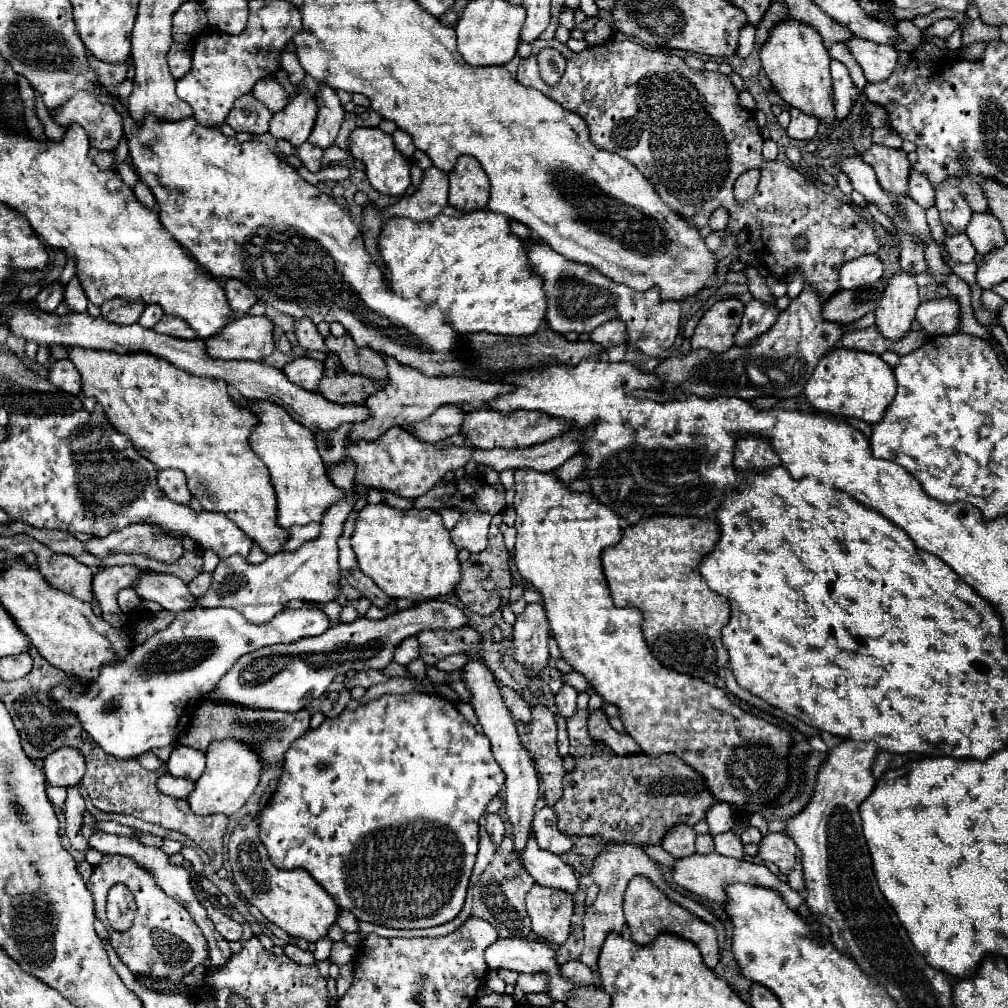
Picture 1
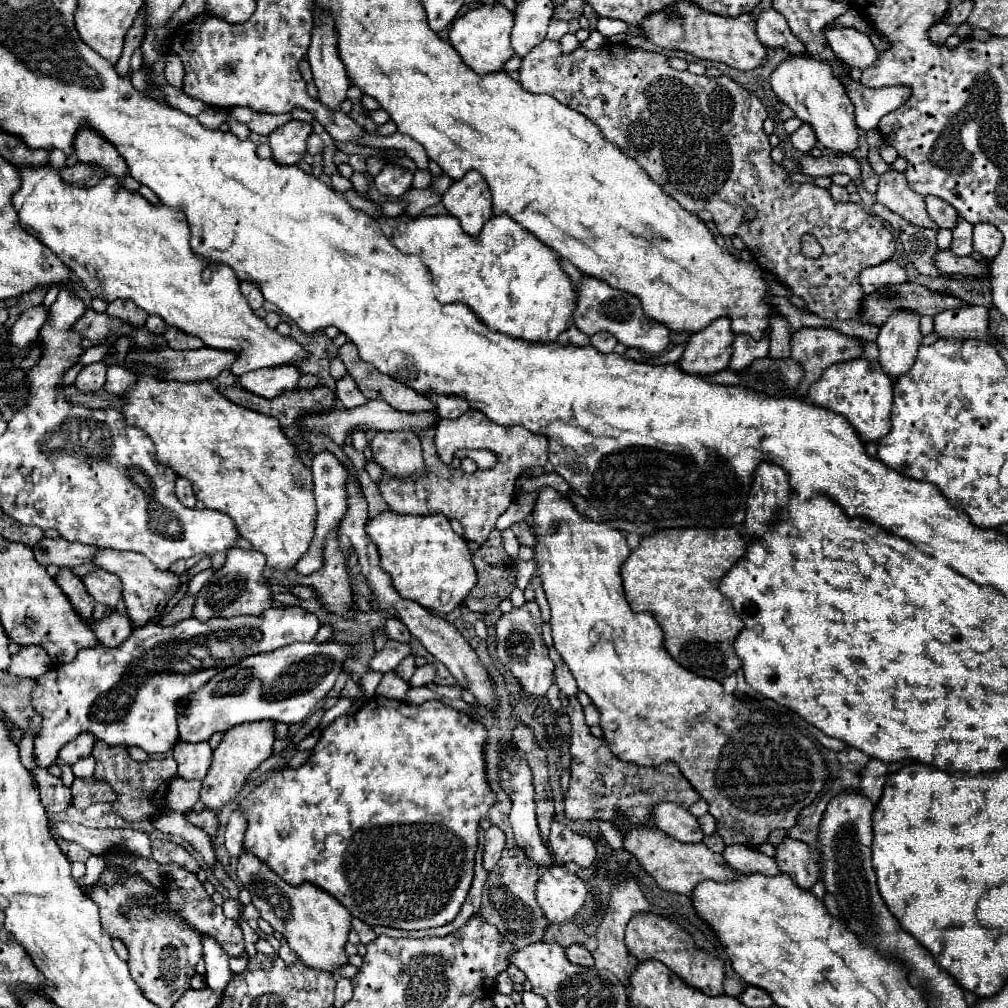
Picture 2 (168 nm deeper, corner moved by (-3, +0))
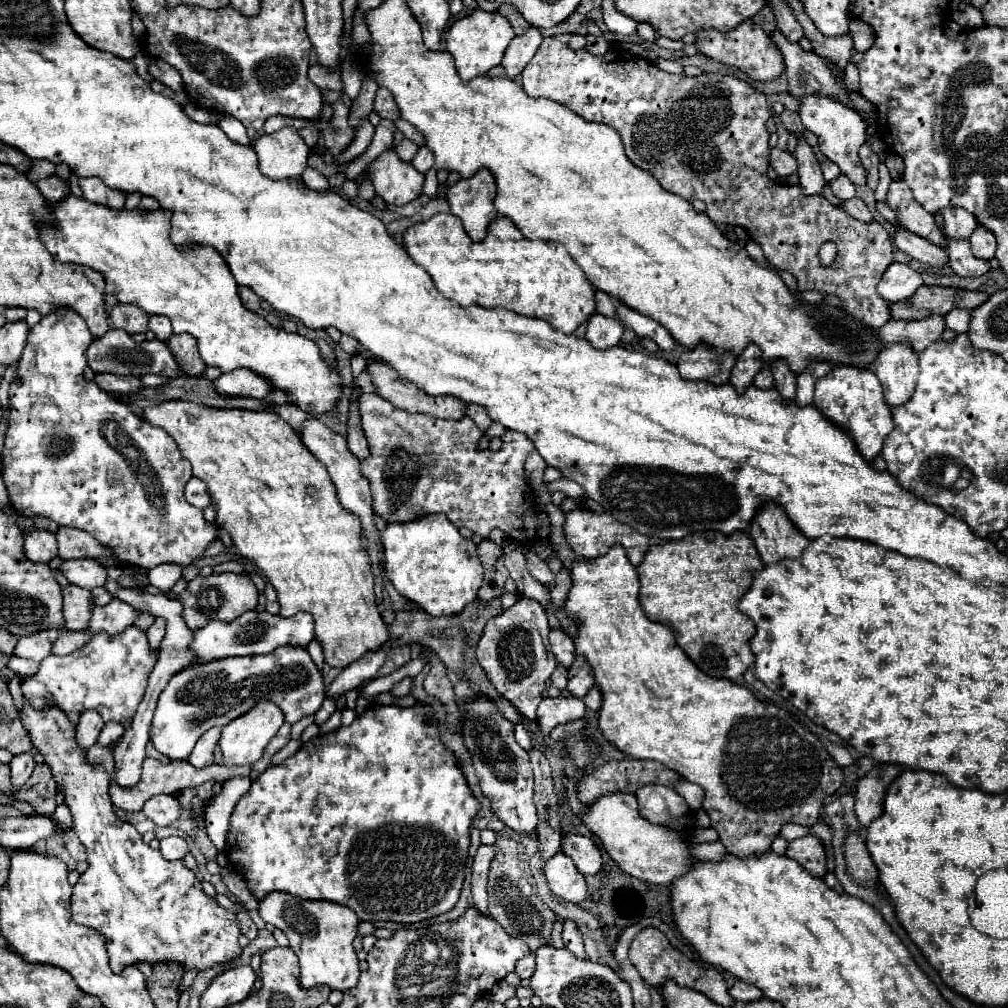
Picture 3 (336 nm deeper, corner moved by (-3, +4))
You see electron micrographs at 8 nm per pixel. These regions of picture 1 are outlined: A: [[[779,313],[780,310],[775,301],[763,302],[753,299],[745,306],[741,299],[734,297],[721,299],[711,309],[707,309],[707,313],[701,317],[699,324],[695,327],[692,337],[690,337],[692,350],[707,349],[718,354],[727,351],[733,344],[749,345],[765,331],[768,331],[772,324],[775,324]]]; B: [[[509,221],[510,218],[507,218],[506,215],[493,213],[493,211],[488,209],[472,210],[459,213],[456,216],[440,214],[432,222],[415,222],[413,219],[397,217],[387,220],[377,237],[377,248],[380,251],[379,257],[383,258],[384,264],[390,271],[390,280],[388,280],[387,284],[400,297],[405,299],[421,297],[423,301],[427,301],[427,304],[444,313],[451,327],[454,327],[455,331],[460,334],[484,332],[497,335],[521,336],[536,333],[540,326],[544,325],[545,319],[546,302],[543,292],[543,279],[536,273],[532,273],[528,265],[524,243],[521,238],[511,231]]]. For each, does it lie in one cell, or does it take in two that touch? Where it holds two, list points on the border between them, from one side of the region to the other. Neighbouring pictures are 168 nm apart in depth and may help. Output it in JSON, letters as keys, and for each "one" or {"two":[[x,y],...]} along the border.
{"A":{"two":[[745,306],[740,323],[734,334],[735,343]]},"B":"one"}

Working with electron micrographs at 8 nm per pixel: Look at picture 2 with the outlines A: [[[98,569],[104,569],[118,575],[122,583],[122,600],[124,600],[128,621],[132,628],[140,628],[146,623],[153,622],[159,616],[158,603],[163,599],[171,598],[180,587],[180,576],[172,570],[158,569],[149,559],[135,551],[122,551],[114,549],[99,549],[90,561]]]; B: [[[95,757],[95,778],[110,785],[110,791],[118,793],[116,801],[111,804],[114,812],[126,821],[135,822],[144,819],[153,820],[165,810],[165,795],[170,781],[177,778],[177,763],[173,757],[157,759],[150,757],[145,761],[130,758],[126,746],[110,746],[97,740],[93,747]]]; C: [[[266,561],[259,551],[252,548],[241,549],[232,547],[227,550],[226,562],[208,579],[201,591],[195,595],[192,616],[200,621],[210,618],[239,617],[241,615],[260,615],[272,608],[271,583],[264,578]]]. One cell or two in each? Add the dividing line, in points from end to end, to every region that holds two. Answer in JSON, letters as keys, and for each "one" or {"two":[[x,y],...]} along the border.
{"A":"one","B":"one","C":"one"}

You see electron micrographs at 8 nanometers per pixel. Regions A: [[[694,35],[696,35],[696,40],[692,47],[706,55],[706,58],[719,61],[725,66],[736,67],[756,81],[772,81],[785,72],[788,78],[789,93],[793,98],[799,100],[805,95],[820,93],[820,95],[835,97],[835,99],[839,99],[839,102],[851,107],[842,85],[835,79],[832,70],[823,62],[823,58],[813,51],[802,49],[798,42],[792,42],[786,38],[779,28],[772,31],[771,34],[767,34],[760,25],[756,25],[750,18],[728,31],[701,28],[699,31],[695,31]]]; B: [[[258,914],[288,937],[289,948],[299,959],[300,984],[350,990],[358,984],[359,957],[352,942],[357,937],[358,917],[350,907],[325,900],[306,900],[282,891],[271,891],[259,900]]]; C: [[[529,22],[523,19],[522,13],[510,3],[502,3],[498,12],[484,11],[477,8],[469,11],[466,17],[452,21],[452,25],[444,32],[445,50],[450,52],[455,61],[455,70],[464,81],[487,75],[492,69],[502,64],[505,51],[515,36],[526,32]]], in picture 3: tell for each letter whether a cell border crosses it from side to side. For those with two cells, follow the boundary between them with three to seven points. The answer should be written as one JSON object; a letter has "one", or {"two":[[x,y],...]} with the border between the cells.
{"A":{"two":[[770,34],[769,37],[782,56],[785,71]]},"B":"one","C":{"two":[[498,12],[509,21],[516,35]]}}

